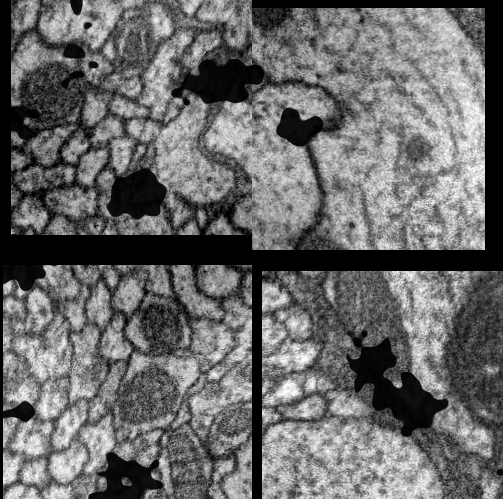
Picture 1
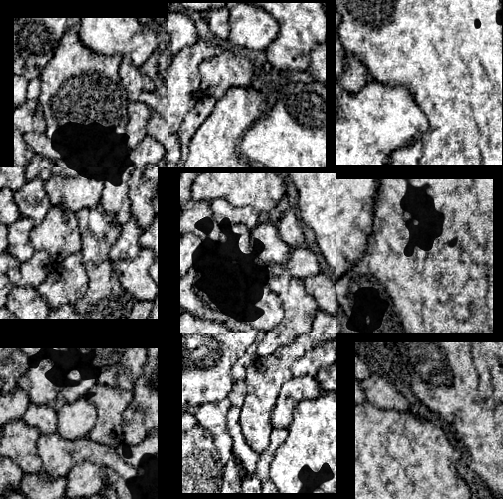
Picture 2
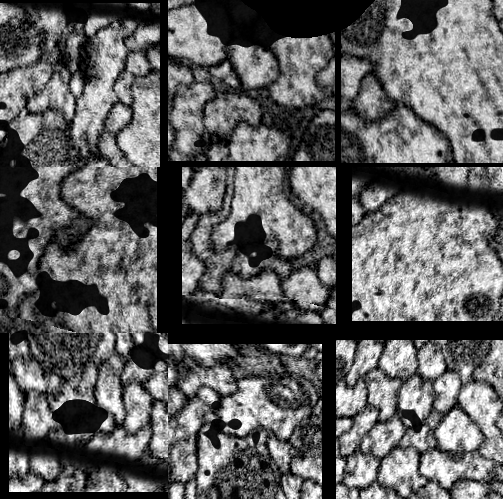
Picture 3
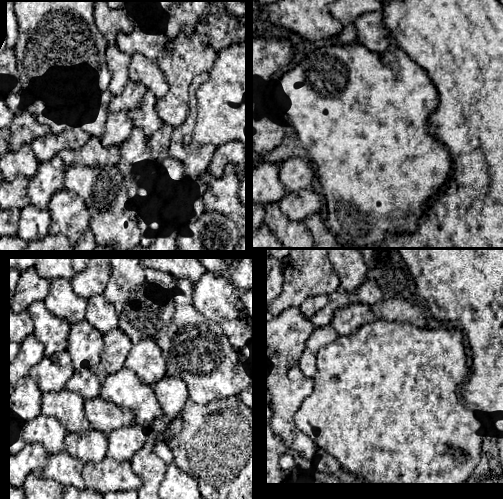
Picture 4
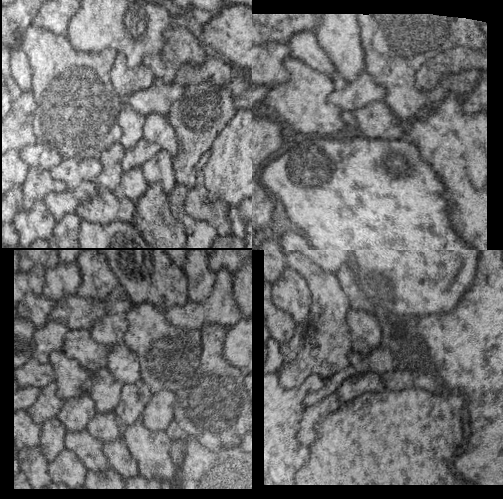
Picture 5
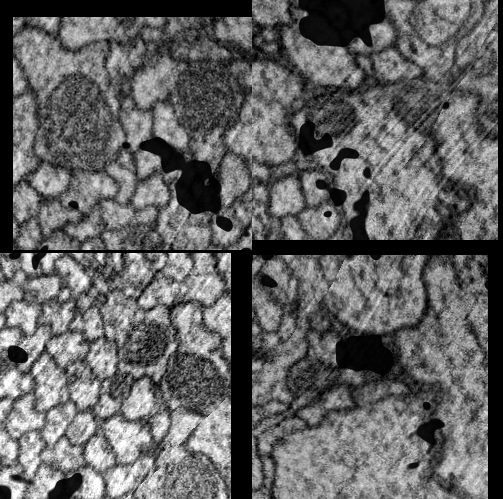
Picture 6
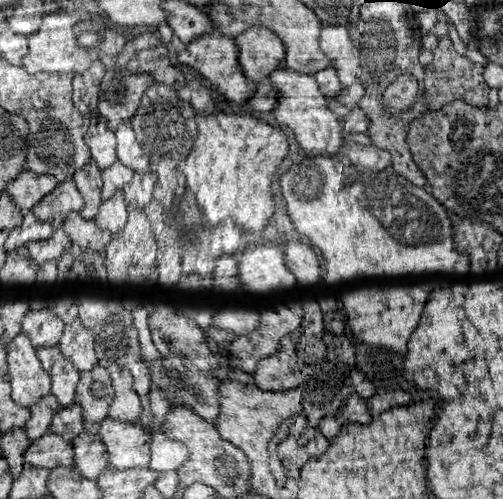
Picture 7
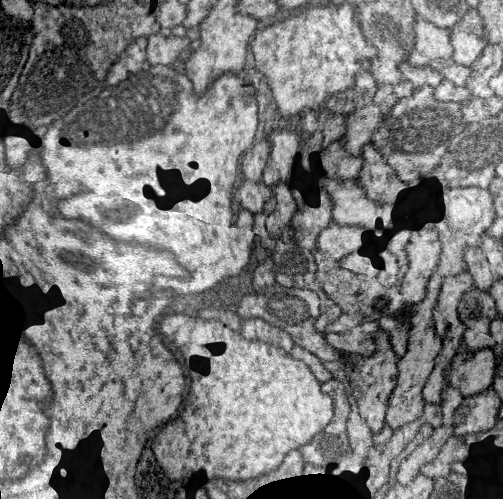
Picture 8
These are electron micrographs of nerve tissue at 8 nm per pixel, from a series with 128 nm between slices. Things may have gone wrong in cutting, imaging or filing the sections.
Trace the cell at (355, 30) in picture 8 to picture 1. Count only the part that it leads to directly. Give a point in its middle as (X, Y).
(178, 167)

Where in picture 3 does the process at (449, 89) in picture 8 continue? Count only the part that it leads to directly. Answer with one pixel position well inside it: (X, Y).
(137, 400)

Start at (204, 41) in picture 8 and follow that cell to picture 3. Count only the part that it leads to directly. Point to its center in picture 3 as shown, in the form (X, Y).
(302, 50)

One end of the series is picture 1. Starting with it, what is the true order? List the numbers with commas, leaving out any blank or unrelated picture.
1, 2, 3, 4, 5, 6, 7, 8

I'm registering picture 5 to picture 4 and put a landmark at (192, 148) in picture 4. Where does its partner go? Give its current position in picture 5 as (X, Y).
(206, 214)

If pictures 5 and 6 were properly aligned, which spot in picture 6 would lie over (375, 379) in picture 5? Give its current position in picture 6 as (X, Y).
(343, 397)

